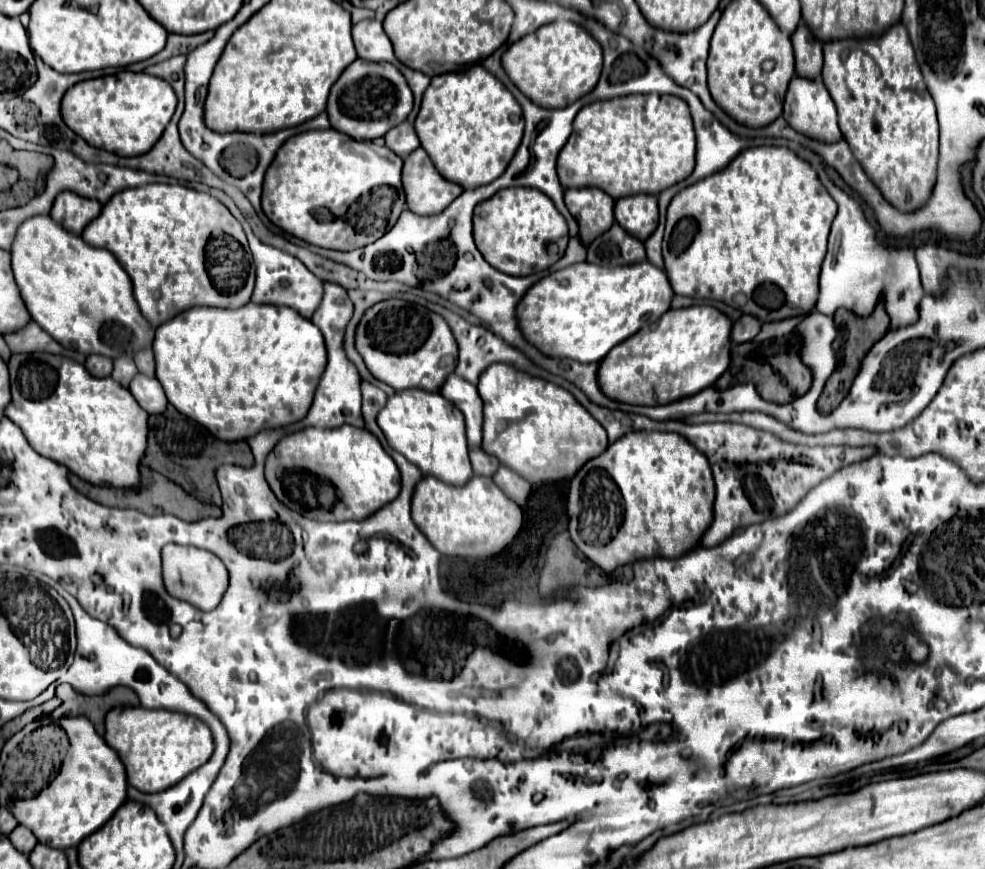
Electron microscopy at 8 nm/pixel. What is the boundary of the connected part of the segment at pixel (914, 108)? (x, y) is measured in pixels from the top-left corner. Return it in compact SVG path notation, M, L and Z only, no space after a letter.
M897 23L887 33L875 39L843 39L825 43L823 53L823 83L837 107L843 139L849 143L863 171L895 209L903 213L921 209L929 201L931 191L935 187L939 157L939 125L935 103L923 83L907 29L903 27L903 23Z

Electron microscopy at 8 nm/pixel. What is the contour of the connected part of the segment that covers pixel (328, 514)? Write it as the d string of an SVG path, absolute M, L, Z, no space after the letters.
M353 425L337 429L307 427L283 437L267 457L265 479L281 503L315 521L361 521L373 515L373 511L381 509L385 503L393 501L401 491L399 469L385 453L377 437L367 429L357 429Z

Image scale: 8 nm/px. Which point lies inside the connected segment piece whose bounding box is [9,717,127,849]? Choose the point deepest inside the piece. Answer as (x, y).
(91, 784)

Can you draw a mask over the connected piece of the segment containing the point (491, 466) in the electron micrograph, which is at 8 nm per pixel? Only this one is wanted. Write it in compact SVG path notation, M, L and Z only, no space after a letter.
M471 449L471 465L475 475L483 475L483 477L493 477L495 471L499 469L499 461L493 455L487 455L483 449Z

